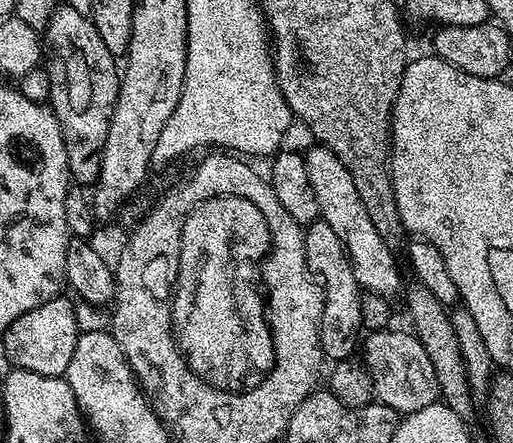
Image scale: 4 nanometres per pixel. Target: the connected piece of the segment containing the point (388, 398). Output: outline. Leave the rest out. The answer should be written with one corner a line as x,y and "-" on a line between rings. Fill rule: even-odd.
395,328
371,331
363,339
362,354
363,350
371,380
369,383
375,399
381,405
388,406
399,415
407,416
437,403
439,390
430,356
411,331
404,332

